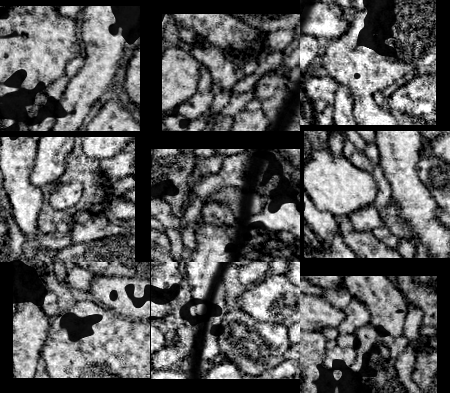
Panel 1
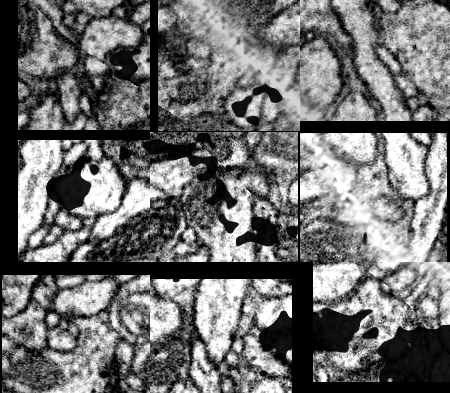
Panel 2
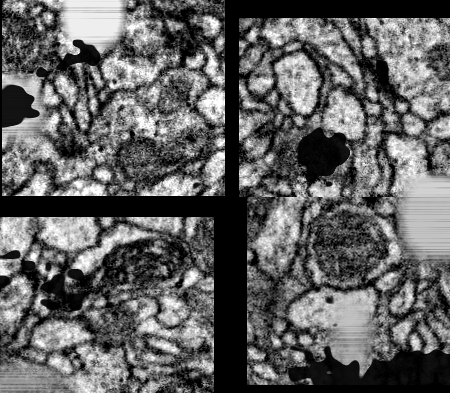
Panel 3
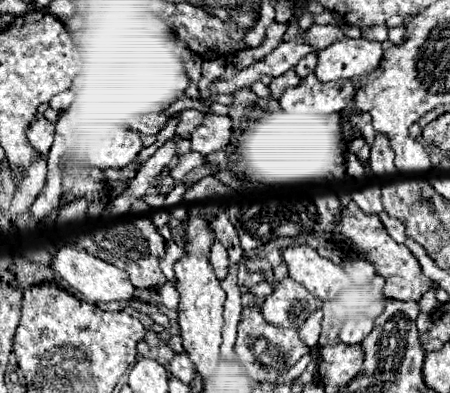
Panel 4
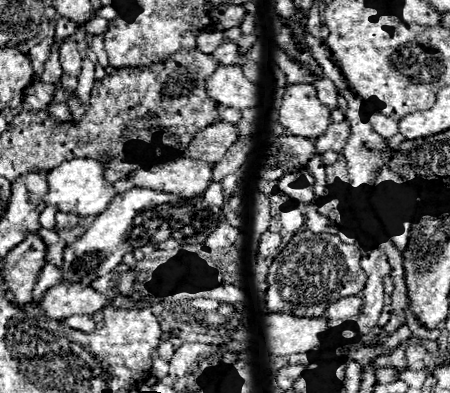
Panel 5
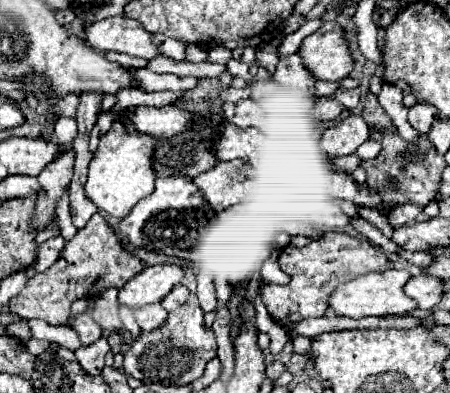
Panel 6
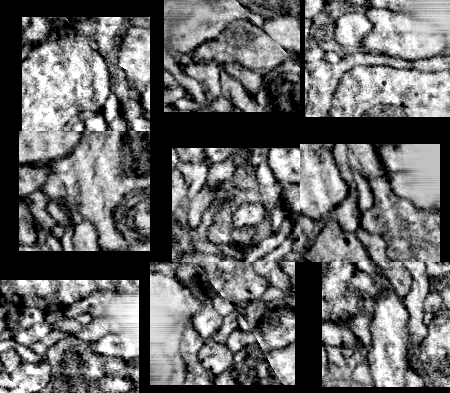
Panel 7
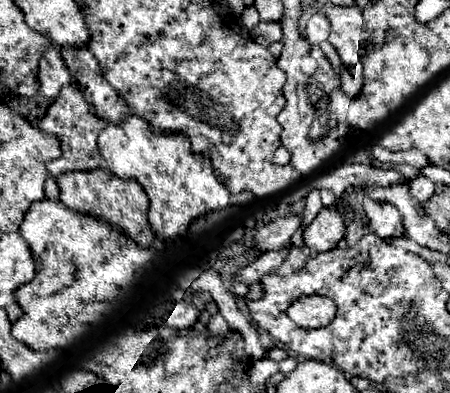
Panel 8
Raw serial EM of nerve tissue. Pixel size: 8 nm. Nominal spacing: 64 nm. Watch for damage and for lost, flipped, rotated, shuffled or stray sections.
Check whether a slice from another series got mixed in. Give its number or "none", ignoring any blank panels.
8

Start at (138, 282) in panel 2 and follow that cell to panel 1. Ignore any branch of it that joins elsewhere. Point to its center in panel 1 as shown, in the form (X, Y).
(257, 269)

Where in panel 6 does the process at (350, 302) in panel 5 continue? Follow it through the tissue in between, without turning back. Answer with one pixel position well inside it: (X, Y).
(427, 291)

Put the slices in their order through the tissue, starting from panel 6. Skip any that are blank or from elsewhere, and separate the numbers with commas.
6, 7, 4, 1, 2, 3, 5

